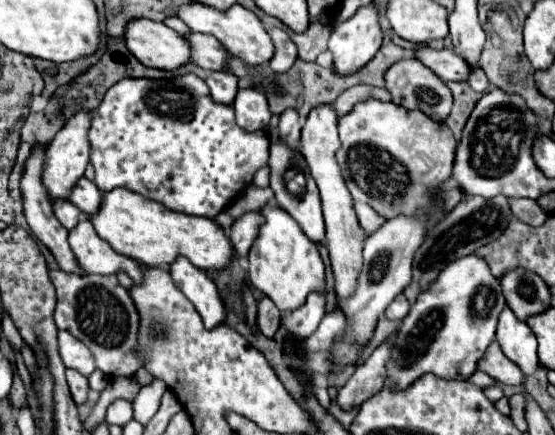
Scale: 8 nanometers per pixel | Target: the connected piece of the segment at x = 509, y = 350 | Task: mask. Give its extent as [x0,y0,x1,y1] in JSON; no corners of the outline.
[497,307,537,375]

